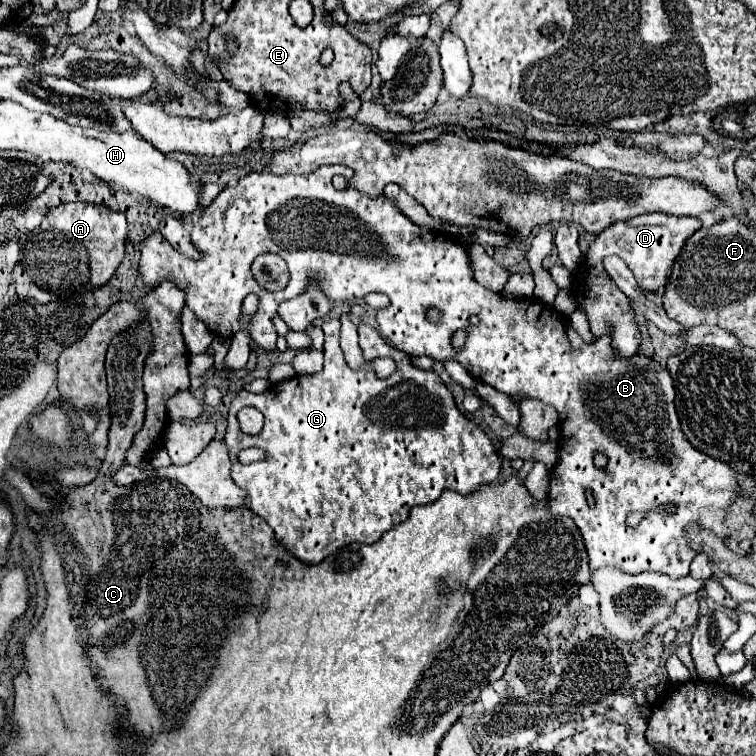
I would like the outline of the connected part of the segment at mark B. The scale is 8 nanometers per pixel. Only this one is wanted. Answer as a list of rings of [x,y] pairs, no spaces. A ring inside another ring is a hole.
[[[322,166],[306,176],[274,176],[270,172],[250,172],[242,176],[234,188],[226,186],[208,208],[198,212],[194,220],[190,238],[202,258],[192,260],[180,254],[160,232],[144,238],[140,244],[142,282],[148,286],[158,286],[164,280],[174,282],[186,294],[186,306],[220,340],[234,338],[240,330],[238,318],[244,296],[250,292],[258,294],[260,308],[250,322],[250,336],[264,350],[276,350],[278,334],[272,318],[278,316],[280,302],[304,292],[310,276],[320,278],[318,284],[332,302],[362,300],[370,292],[382,292],[390,298],[390,306],[380,308],[376,320],[380,324],[380,336],[390,342],[390,346],[404,350],[410,356],[432,356],[438,362],[452,358],[476,380],[494,386],[498,392],[508,396],[524,394],[526,398],[536,398],[556,408],[562,448],[560,458],[550,472],[548,506],[554,516],[568,516],[580,528],[590,556],[590,570],[612,566],[628,574],[650,570],[668,574],[670,578],[680,578],[688,576],[690,562],[696,556],[696,550],[690,548],[690,540],[684,532],[686,526],[698,524],[724,542],[730,538],[724,518],[728,516],[732,502],[740,498],[740,474],[730,464],[702,454],[686,440],[674,408],[674,384],[666,368],[656,366],[652,358],[642,354],[628,358],[614,354],[608,336],[598,338],[594,344],[586,344],[564,314],[534,296],[510,300],[480,286],[472,274],[470,254],[460,242],[446,240],[444,234],[414,224],[400,212],[396,202],[384,194],[370,198],[356,188],[336,190],[332,186],[334,174],[342,174],[350,180],[354,170],[348,166]],[[266,252],[282,256],[290,268],[292,282],[282,292],[266,292],[252,278],[250,266],[254,258]],[[428,308],[438,308],[442,312],[440,324],[426,322],[424,314]],[[470,314],[480,316],[480,326],[470,330],[464,350],[458,352],[452,348],[450,338],[456,330],[468,328]],[[594,452],[608,458],[604,470],[594,466]],[[586,490],[592,490],[596,500],[594,506],[588,506],[584,496]],[[666,502],[678,504],[678,512],[670,516],[660,514],[658,506]],[[632,512],[644,514],[642,522],[634,528],[626,524],[626,516]]]

